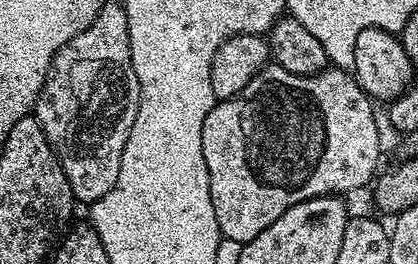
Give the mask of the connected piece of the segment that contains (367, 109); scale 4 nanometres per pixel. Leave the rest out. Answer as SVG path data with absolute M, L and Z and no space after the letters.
M268 65L236 97L215 102L208 117L204 117L202 152L221 238L231 239L235 245L247 243L252 237L260 237L280 213L300 201L318 199L321 195L338 197L346 193L342 191L354 191L366 182L369 184L379 170L378 157L383 154L376 119L375 104L358 80L350 71L337 69L297 75Z

